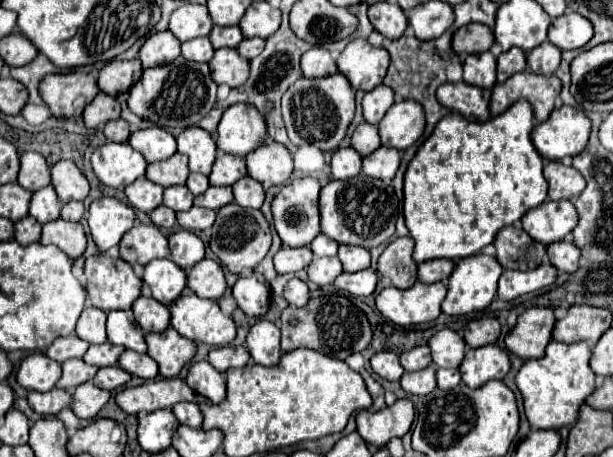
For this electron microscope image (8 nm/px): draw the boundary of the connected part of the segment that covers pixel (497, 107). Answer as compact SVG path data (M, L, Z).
M531 71L517 73L509 77L505 83L497 83L493 87L491 97L491 115L497 117L509 109L519 99L527 99L533 105L537 121L547 121L551 111L555 109L555 99L561 93L561 79L555 75L535 75Z

